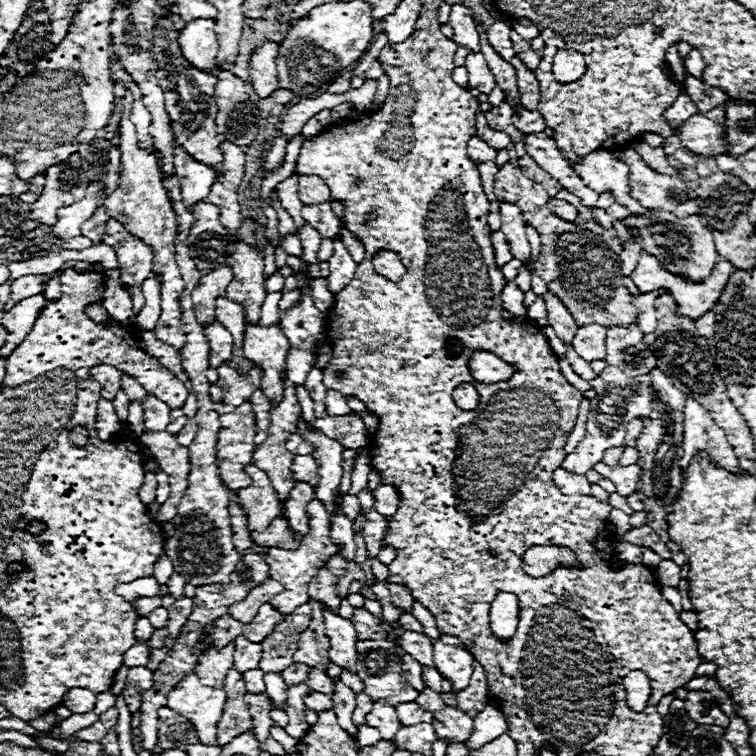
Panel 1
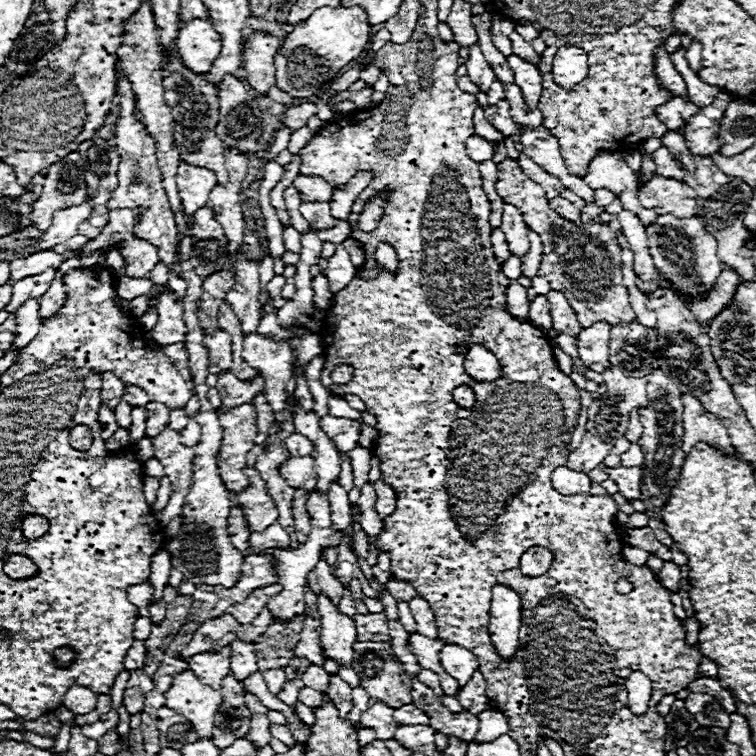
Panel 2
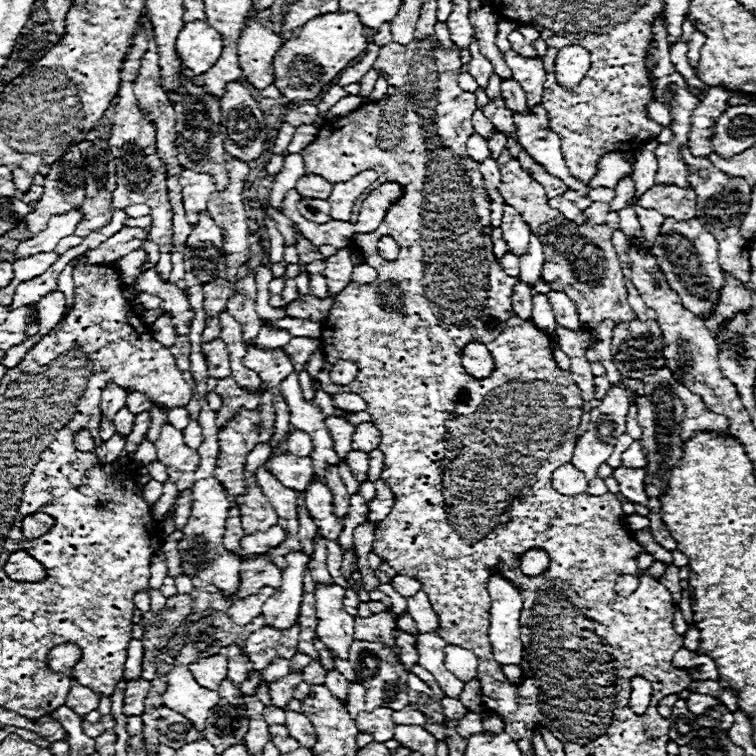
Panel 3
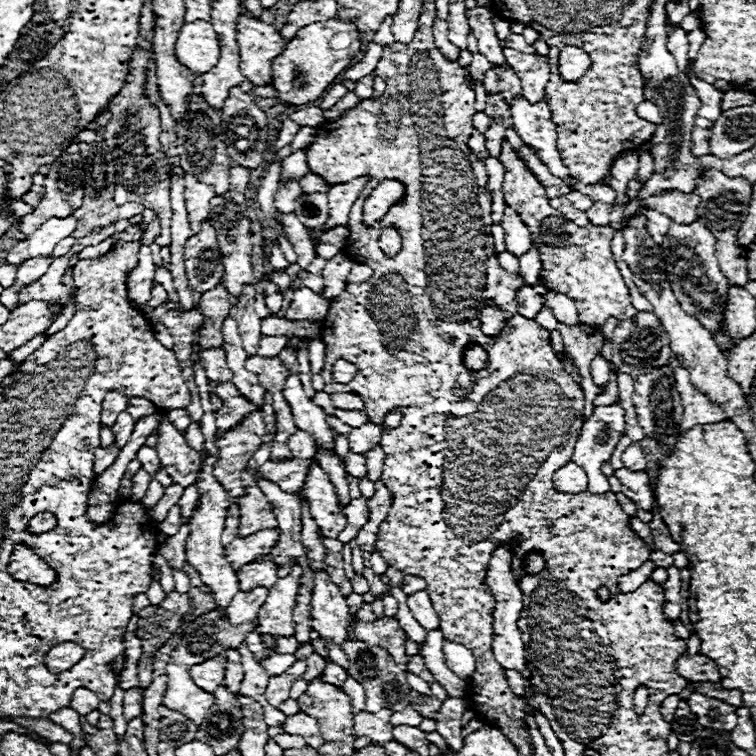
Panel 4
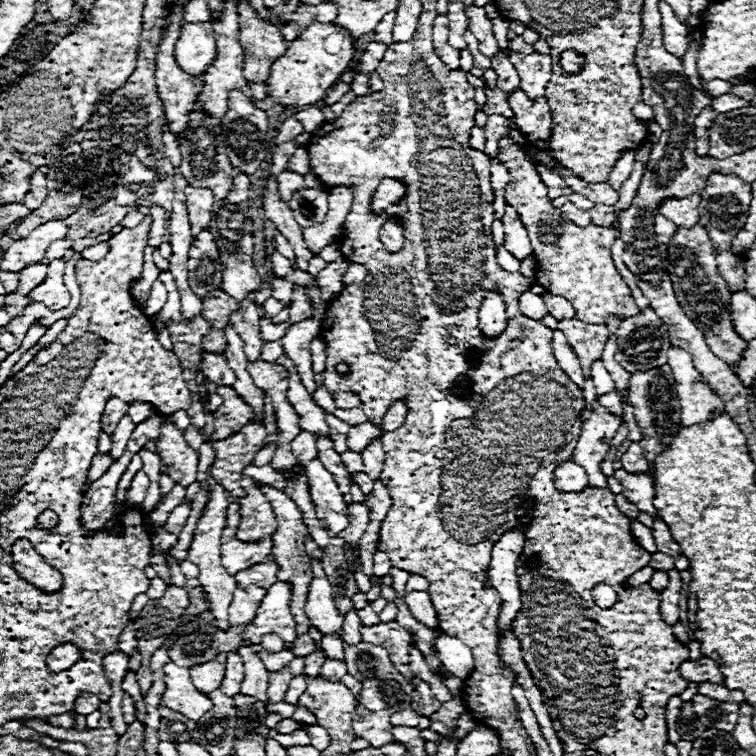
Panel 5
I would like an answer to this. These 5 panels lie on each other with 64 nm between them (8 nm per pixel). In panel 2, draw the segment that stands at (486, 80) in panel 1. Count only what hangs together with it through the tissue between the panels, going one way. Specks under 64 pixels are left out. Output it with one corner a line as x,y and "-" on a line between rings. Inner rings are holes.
470,48
470,56
466,62
468,68
468,78
480,88
480,92
488,92
490,84
494,82
494,72
490,68
490,64
484,60
484,54
480,52
480,48

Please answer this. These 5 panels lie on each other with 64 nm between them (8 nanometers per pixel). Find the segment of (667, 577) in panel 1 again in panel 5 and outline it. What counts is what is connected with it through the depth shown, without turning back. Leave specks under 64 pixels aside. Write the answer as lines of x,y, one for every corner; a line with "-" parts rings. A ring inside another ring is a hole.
676,568
668,570
668,574
670,574
670,582
668,582
666,590
662,592
662,600
668,600
672,604
678,604
680,590
682,590
682,578
680,578
680,572

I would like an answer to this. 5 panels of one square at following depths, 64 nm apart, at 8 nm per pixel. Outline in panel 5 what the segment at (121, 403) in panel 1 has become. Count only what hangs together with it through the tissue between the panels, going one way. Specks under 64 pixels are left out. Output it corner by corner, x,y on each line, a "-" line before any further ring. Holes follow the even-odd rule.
122,416
118,426
116,426
116,432
112,434
112,450
110,450
110,456
116,460
122,456
124,448
126,448
126,442
130,440
130,434
134,430
134,422
128,418
128,416

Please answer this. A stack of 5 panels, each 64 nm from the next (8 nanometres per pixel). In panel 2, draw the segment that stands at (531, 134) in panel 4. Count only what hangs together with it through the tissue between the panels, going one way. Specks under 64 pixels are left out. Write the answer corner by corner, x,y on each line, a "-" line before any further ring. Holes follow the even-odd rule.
544,124
534,130
522,130
520,144
524,146
526,156
532,156
532,160
536,164
540,164
540,168
544,168
548,174
556,176
568,190
572,190
576,196
584,198
586,204
596,200
594,190
588,188
588,184
584,184
584,180
580,176
572,174
566,168
564,158
560,154
558,140
556,140
556,136
552,136
548,132
548,128

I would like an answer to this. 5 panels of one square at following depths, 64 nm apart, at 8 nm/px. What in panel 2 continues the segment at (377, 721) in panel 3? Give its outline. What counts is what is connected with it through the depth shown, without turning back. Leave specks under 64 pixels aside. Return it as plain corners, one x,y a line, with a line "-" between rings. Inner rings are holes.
376,702
372,708
368,708
368,712
362,714
360,726
362,728
374,728
378,740
390,740
390,738
394,738
394,730
398,728
392,712
394,710
388,704

